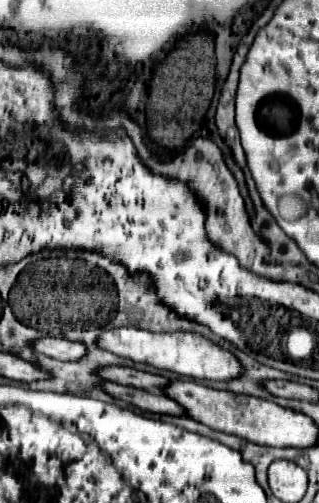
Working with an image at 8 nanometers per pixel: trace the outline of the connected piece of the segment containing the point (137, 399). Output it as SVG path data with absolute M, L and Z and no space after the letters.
M105 382L103 388L113 398L119 398L119 400L125 400L129 404L135 404L141 410L159 412L159 414L171 414L171 416L185 416L185 408L181 408L175 400L171 400L163 392L151 392L151 390L131 388L131 386L119 386L115 382Z

